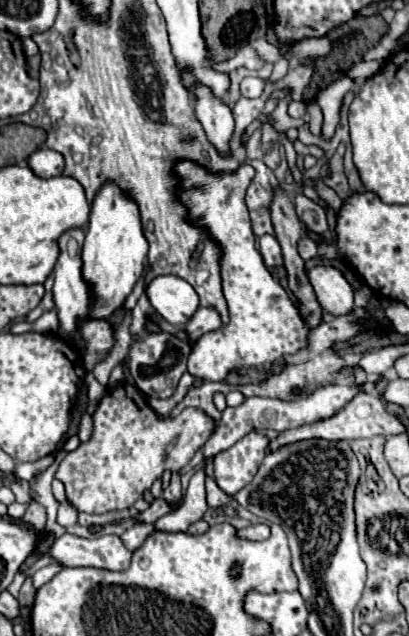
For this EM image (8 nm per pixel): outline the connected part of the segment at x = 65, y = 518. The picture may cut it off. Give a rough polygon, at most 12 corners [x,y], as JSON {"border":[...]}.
{"border":[[70,503],[58,507],[56,521],[62,527],[76,523],[76,509]]}

